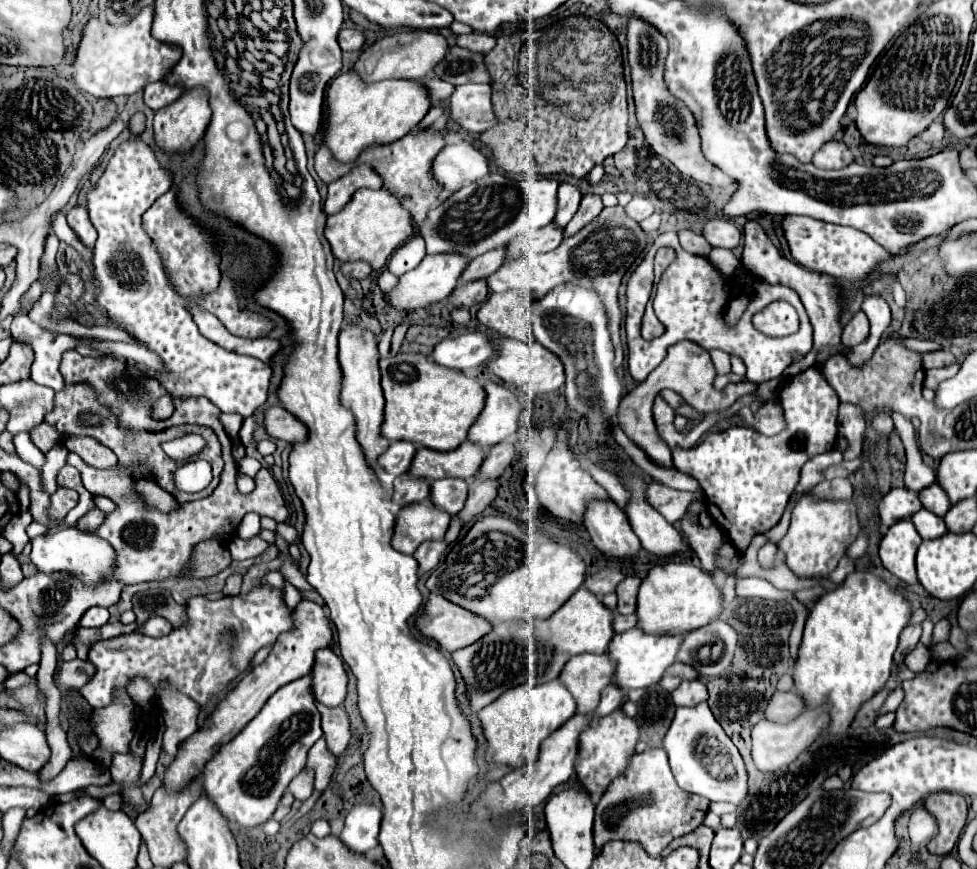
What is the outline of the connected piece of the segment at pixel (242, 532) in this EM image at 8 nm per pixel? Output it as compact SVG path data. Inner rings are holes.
M250 512L248 516L244 516L244 520L240 522L238 528L238 536L240 538L252 538L260 532L260 516L256 512Z

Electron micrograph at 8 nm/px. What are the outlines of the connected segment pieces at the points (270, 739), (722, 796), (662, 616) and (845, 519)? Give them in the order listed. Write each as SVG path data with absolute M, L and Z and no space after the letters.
M308 674L304 678L298 678L282 686L278 692L274 692L272 698L258 712L258 716L254 716L254 720L248 722L246 728L234 740L224 744L204 768L202 776L204 776L206 796L212 798L212 802L216 804L216 808L222 812L224 818L238 824L240 828L254 828L264 824L268 818L272 818L290 780L306 766L308 750L322 736L320 714L316 710L316 700L314 700L310 682L312 682L312 676Z
M706 702L692 708L676 708L676 716L664 736L664 750L670 760L672 774L680 788L692 794L706 796L716 802L740 804L748 794L748 772L738 748L726 736L722 726L712 716Z
M660 564L654 566L640 584L636 602L636 626L652 634L682 636L694 628L702 628L712 618L718 618L722 610L720 588L712 576L690 564Z
M804 496L796 502L792 510L792 522L782 540L778 540L778 550L782 550L786 566L798 578L822 578L830 576L838 566L838 560L848 550L848 544L856 540L860 532L860 522L854 502L818 502L810 496Z

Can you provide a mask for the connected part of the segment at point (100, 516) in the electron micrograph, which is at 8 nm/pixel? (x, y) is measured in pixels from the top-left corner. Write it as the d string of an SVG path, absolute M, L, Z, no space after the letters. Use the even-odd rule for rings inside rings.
M92 508L76 522L76 528L84 534L94 534L96 528L100 528L100 524L104 524L104 518L106 518L106 514L100 508Z

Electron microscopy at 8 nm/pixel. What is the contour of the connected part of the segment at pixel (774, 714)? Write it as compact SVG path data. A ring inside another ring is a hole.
M794 690L792 692L776 692L768 700L764 716L772 722L786 724L786 722L794 720L802 710L804 710L804 702L798 694L794 694Z

